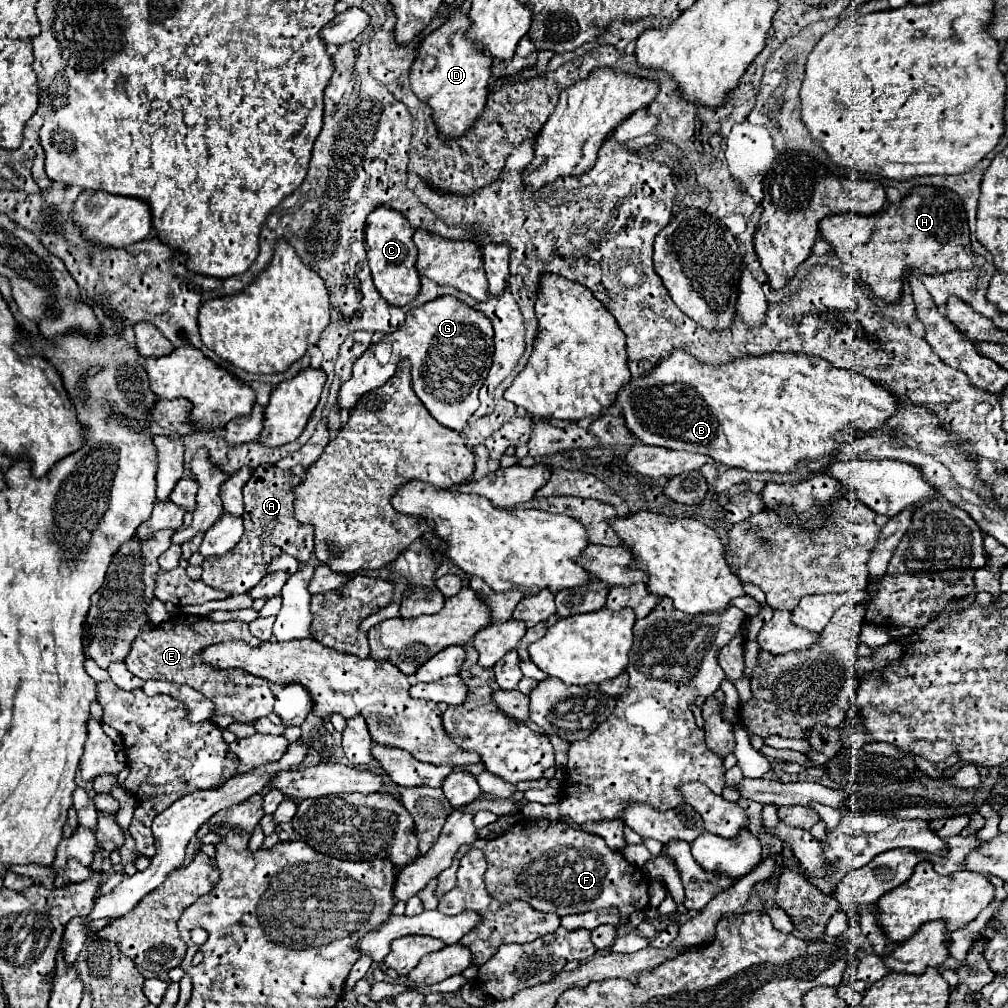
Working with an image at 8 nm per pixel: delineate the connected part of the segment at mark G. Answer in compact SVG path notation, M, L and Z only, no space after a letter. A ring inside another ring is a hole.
M453 295L437 297L421 307L415 307L407 311L405 325L389 335L385 335L379 343L373 343L361 359L353 365L353 377L341 387L339 391L339 407L341 409L353 409L357 399L377 387L381 387L397 369L397 361L407 357L411 361L411 377L413 377L413 391L423 401L427 411L433 415L435 421L439 421L443 427L449 427L453 431L463 431L467 425L467 419L475 413L479 407L477 393L481 385L485 383L485 377L489 373L491 357L493 357L493 327L491 321L485 317L485 313L461 303Z

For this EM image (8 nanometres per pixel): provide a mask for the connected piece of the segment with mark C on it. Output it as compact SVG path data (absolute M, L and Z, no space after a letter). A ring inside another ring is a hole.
M379 207L377 211L371 211L367 217L365 227L365 251L367 251L367 263L373 275L373 283L381 297L397 307L403 307L411 303L419 293L419 273L415 269L417 261L417 249L413 243L413 227L405 219L403 213L397 213L395 209Z

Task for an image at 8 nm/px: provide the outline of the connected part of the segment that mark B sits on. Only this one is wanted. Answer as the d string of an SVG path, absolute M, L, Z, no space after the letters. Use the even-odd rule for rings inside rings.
M675 349L665 361L657 363L651 373L635 377L629 383L625 383L621 387L621 391L617 393L615 403L621 407L621 415L625 417L627 429L639 441L643 441L645 445L667 447L667 449L675 449L675 451L685 449L685 451L691 451L691 453L703 453L703 455L713 457L717 463L723 463L725 467L741 467L741 469L747 469L747 471L777 471L777 473L793 471L803 459L817 459L817 457L823 457L823 455L837 453L837 447L841 447L843 441L831 439L831 435L835 431L841 431L845 427L859 427L863 433L871 433L873 427L885 425L885 421L897 411L897 401L895 401L893 393L887 391L883 385L877 385L875 381L871 381L871 379L867 379L867 377L863 377L855 371L837 369L837 367L829 365L825 359L809 357L805 353L791 353L791 351L789 353L767 353L767 355L761 355L761 357L743 355L739 359L733 359L729 363L725 363L725 365L713 367L713 365L705 365L705 363L697 361L693 355L685 353L683 349Z

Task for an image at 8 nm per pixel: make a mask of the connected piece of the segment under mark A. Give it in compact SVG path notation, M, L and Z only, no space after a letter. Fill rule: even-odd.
M261 465L253 471L251 479L243 487L243 501L245 501L245 533L241 541L223 557L209 557L203 561L201 581L205 585L213 585L215 589L229 591L233 595L247 593L253 589L263 577L265 567L271 557L279 553L289 553L297 561L309 561L313 553L313 527L303 525L293 517L293 487L299 485L299 477L291 471L283 471L277 465Z

